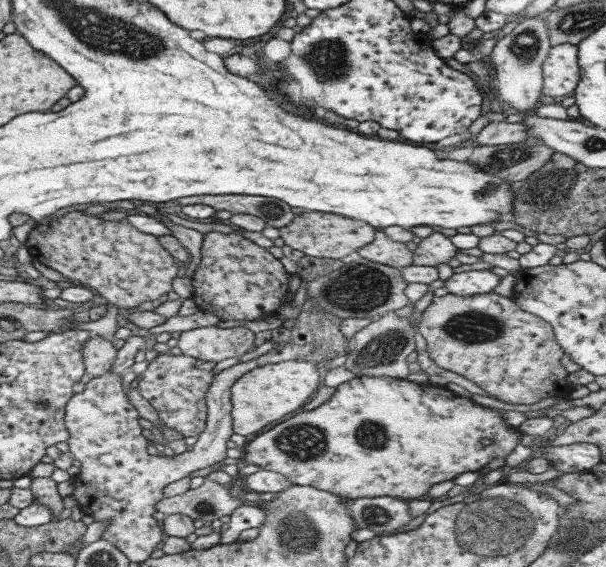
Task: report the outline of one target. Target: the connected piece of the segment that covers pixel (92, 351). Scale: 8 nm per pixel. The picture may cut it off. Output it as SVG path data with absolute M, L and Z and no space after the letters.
M93 335L82 347L85 373L92 377L104 375L112 369L118 350L112 341Z

